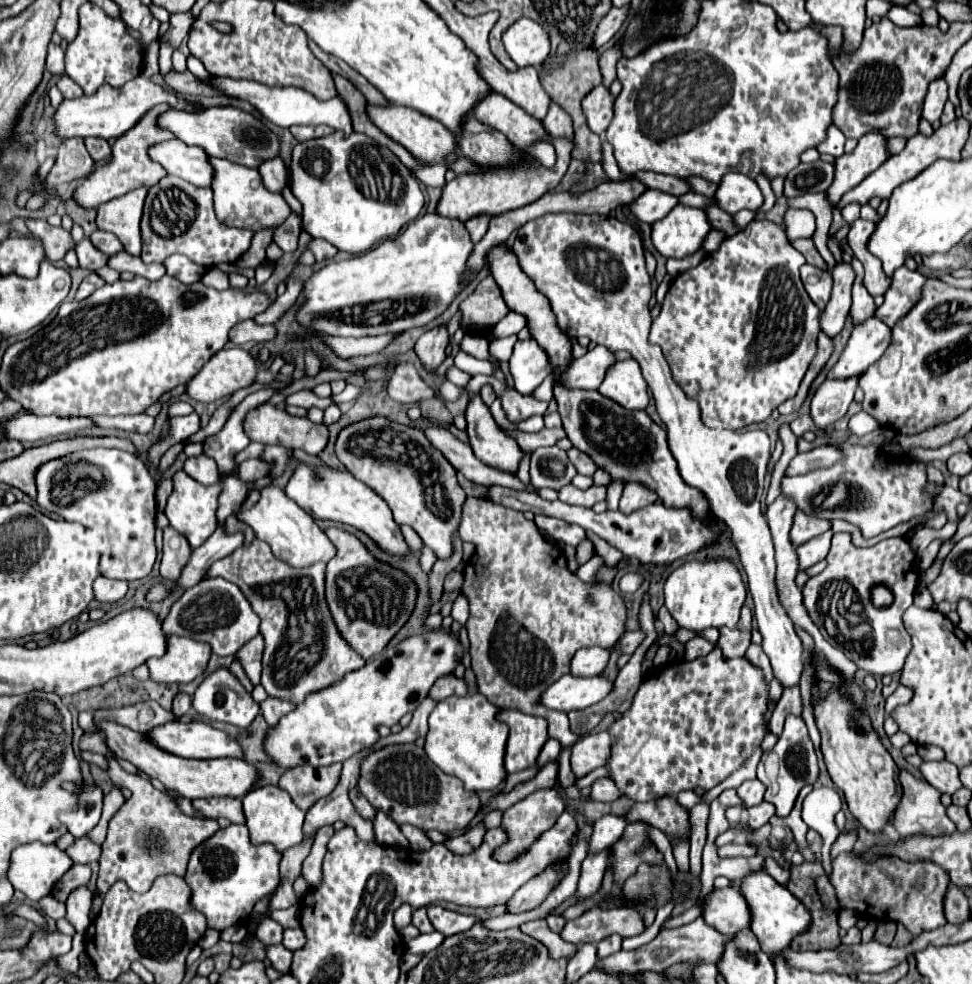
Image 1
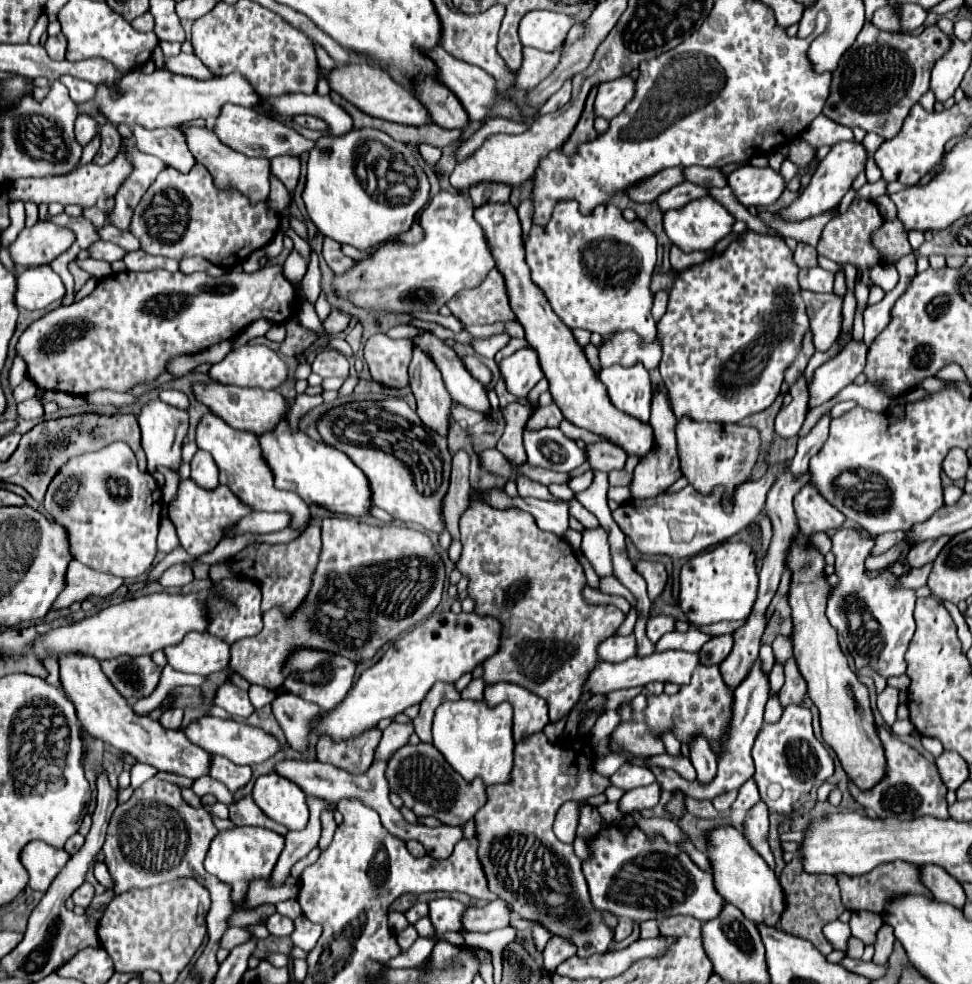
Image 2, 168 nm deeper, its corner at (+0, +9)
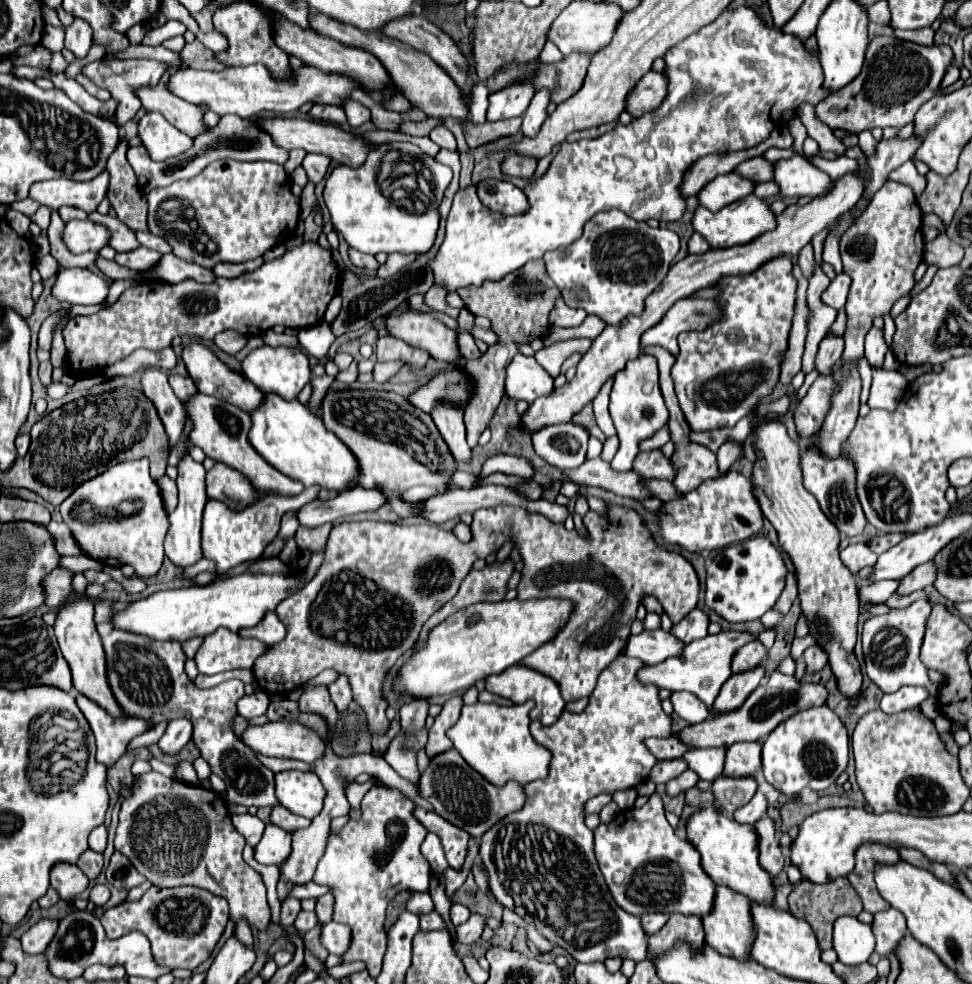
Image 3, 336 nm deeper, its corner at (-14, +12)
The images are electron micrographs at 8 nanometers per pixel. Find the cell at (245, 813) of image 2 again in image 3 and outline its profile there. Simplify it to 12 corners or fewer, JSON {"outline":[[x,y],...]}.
{"outline":[[272,810],[272,822],[286,832],[308,828],[310,820],[284,810]]}

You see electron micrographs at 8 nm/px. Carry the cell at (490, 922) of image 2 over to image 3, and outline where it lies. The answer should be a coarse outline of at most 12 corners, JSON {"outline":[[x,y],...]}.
{"outline":[[472,914],[456,928],[454,942],[472,944],[482,936],[484,918]]}

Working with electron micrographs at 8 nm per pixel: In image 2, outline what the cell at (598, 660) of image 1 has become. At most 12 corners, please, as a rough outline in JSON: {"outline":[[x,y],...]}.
{"outline":[[634,635],[608,637],[596,647],[600,661],[636,655]]}

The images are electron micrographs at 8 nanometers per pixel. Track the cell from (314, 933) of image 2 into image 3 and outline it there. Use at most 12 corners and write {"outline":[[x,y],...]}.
{"outline":[[322,924],[322,944],[344,954],[352,944],[346,924]]}

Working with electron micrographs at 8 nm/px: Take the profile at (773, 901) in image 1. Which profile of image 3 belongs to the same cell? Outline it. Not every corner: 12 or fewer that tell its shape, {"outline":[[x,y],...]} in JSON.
{"outline":[[716,808],[688,818],[704,872],[758,904],[774,888],[754,826]]}

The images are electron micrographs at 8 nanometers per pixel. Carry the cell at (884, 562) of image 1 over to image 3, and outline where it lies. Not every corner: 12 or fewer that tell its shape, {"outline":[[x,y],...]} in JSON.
{"outline":[[926,600],[872,616],[862,630],[866,674],[884,694],[922,686]]}

